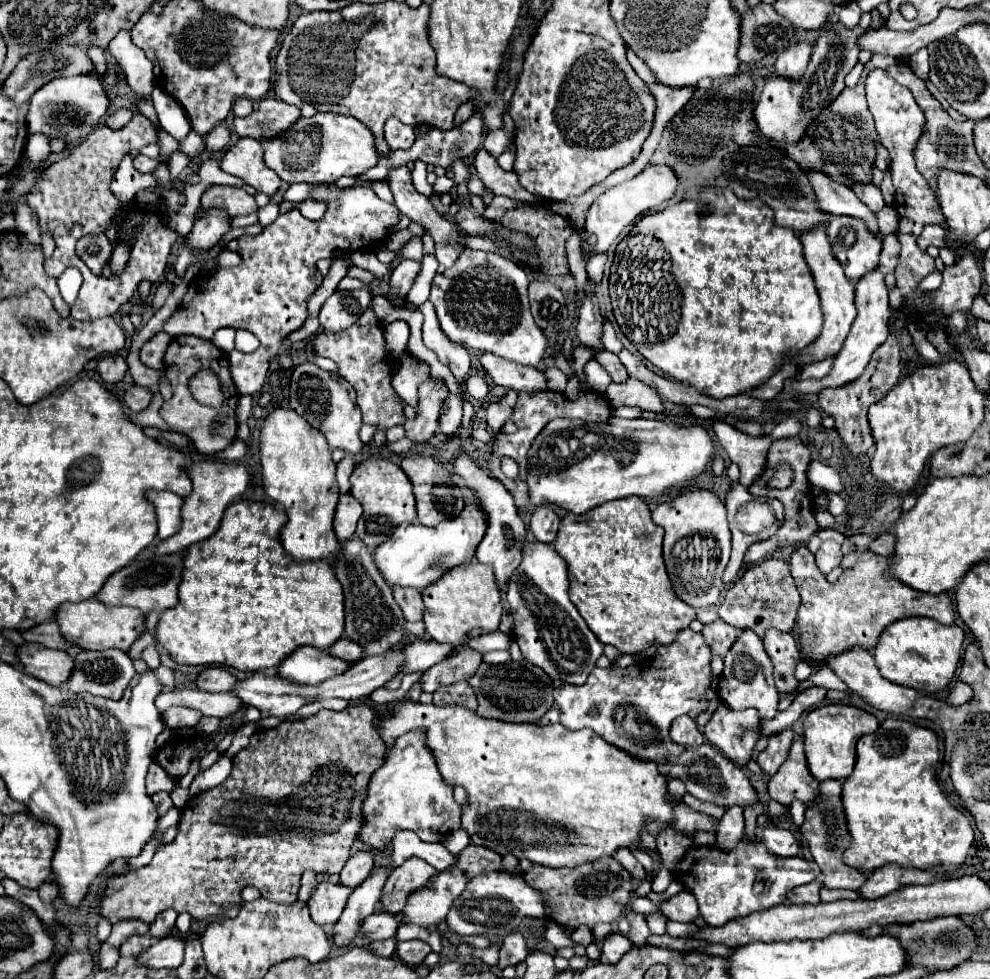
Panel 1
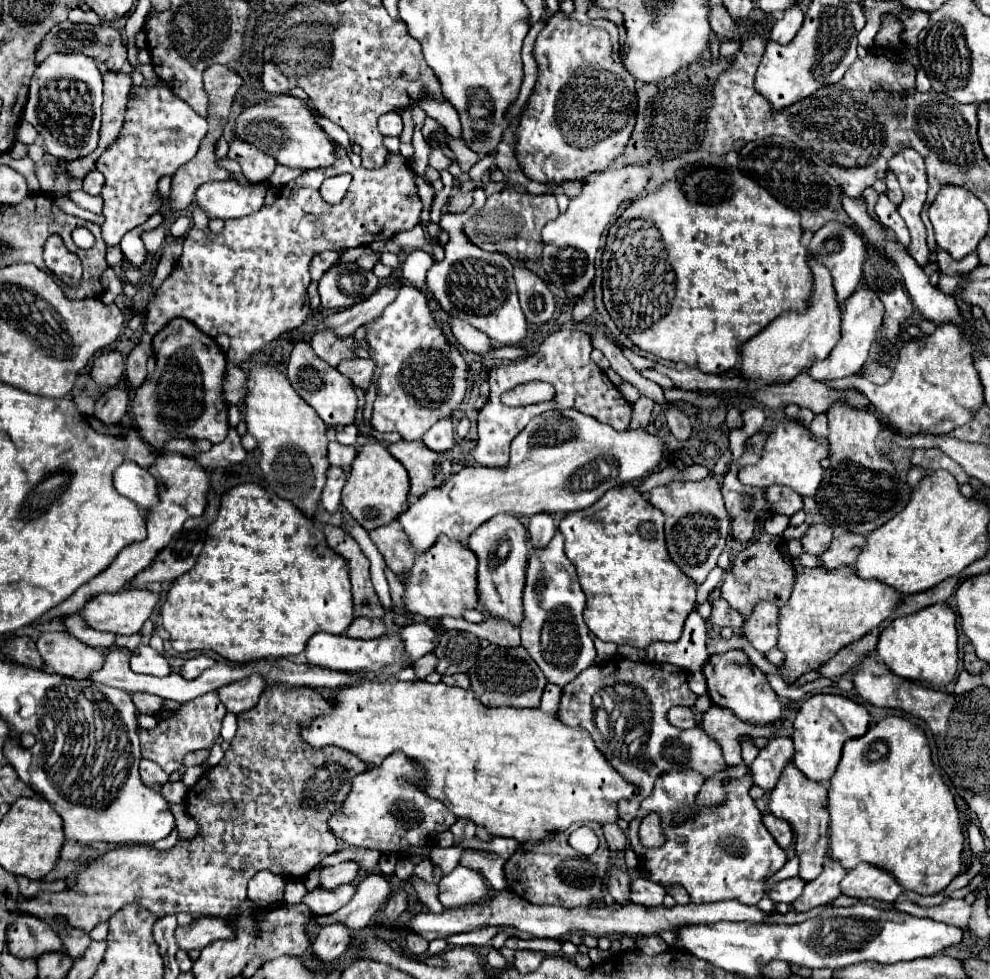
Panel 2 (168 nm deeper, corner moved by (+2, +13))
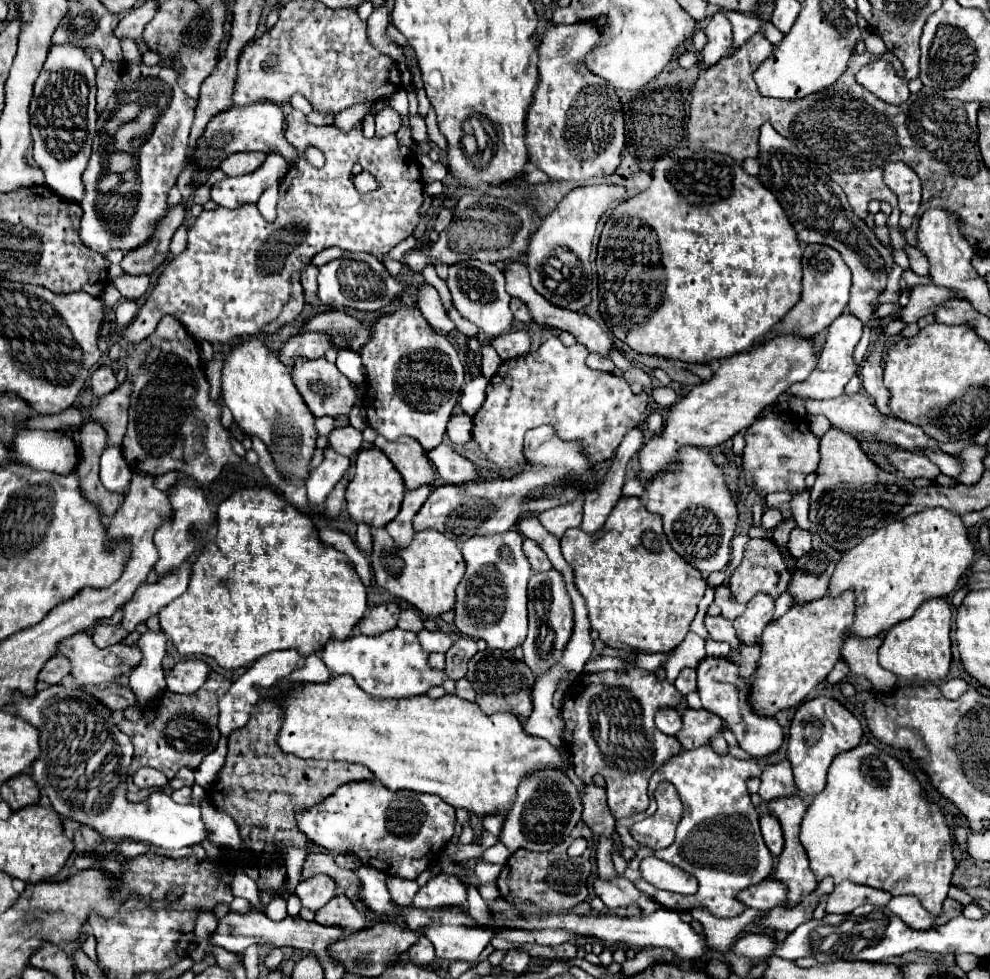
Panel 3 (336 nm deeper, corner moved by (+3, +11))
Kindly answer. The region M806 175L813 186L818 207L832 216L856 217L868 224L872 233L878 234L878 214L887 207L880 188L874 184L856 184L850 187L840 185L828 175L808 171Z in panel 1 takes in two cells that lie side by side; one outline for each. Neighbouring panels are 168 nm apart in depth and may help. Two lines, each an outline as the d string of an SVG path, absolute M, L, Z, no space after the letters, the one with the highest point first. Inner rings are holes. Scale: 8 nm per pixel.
M808 171L806 175L813 186L818 207L821 207L822 211L832 216L848 216L864 220L864 223L868 224L868 229L878 234L877 214L855 196L852 188L840 185L828 175L817 171Z
M856 184L852 186L852 191L855 193L855 196L869 207L871 211L874 211L875 214L880 214L887 209L885 203L882 199L882 193L880 188L877 188L874 184Z

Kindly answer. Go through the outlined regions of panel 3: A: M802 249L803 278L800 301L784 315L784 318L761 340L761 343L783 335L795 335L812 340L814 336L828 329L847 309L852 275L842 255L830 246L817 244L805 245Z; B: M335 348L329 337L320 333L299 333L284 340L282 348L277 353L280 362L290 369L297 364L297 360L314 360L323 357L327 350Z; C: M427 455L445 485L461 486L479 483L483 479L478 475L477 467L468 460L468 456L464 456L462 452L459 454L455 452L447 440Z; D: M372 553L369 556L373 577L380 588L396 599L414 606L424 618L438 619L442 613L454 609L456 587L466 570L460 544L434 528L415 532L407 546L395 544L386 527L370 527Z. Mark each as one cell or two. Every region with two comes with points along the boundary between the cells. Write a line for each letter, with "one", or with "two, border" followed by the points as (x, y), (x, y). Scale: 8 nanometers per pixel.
A: one
B: one
C: one
D: one

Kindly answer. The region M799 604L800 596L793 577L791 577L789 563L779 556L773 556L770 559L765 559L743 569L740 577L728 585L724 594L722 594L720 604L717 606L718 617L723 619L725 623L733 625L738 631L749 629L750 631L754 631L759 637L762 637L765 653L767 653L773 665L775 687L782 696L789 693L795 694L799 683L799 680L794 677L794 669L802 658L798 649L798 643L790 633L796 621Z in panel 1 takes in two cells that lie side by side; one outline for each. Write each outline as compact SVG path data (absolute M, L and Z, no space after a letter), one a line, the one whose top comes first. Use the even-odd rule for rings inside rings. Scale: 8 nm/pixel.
M773 556L743 569L740 577L728 585L717 606L719 618L738 631L749 629L763 638L770 628L791 632L796 621L800 596L785 559Z
M770 628L763 634L762 643L765 653L767 653L773 665L773 679L778 693L782 696L789 693L795 694L799 680L794 677L794 669L802 660L795 637L793 637L790 632L783 632L776 628Z

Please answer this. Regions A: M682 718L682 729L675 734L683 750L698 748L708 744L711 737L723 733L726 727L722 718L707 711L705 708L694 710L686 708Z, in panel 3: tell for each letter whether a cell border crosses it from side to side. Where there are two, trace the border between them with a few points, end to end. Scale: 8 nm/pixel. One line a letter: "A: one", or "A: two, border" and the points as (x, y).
A: one

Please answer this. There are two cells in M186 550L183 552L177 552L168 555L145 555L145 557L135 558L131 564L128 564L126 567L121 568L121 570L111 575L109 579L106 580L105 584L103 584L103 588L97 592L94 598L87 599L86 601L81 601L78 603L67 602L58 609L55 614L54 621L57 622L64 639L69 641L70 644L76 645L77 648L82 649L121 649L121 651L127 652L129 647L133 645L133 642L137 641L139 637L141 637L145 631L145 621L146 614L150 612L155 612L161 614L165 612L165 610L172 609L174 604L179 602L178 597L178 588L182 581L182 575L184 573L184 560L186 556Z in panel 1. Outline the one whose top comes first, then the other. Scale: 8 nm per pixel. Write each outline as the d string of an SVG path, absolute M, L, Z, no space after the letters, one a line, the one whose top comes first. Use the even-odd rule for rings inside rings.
M186 550L168 555L145 555L145 557L135 558L131 564L121 568L121 570L111 575L103 584L103 588L96 594L98 602L108 607L129 606L134 610L140 610L142 614L155 612L161 614L165 610L172 609L174 604L179 602L178 588L184 573L184 560Z
M90 598L78 603L67 602L58 609L54 621L57 622L64 639L82 649L121 649L127 652L133 642L145 631L146 614L129 606L108 607Z

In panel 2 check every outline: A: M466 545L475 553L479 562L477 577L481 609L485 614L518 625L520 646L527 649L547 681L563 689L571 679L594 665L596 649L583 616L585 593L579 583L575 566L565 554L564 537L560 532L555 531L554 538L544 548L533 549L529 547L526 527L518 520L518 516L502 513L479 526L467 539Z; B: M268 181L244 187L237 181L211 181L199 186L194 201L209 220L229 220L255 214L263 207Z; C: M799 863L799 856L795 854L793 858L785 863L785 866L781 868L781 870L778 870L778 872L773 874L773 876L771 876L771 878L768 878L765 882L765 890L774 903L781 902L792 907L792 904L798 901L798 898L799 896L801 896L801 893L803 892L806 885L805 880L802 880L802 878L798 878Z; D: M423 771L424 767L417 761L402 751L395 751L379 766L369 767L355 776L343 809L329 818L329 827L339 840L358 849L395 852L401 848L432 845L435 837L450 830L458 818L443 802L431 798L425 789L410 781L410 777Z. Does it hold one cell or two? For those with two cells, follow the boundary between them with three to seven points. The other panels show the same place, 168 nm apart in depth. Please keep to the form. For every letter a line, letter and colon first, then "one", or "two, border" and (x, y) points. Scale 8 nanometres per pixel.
A: two, border (530, 547), (521, 594), (522, 618), (519, 625)
B: one
C: two, border (797, 877), (795, 875), (781, 879), (766, 890)
D: one

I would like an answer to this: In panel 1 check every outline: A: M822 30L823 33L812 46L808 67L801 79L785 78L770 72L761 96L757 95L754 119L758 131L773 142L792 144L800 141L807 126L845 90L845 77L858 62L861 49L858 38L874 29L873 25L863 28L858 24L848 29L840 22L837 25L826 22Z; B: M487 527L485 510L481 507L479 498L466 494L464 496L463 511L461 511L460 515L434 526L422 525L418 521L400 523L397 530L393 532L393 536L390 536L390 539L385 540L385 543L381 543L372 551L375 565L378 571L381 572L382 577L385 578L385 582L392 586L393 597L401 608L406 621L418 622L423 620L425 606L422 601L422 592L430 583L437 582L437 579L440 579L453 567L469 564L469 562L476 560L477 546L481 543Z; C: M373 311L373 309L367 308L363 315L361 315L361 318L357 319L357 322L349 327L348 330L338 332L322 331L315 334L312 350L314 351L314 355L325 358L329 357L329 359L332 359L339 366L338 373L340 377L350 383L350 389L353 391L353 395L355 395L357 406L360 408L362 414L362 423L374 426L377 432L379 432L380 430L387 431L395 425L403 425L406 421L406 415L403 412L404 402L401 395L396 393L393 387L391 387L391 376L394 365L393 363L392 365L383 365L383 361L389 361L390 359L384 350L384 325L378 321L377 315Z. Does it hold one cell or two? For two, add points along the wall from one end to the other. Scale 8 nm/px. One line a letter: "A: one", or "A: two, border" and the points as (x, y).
A: one
B: two, border (392, 586), (410, 586), (421, 592)
C: one

